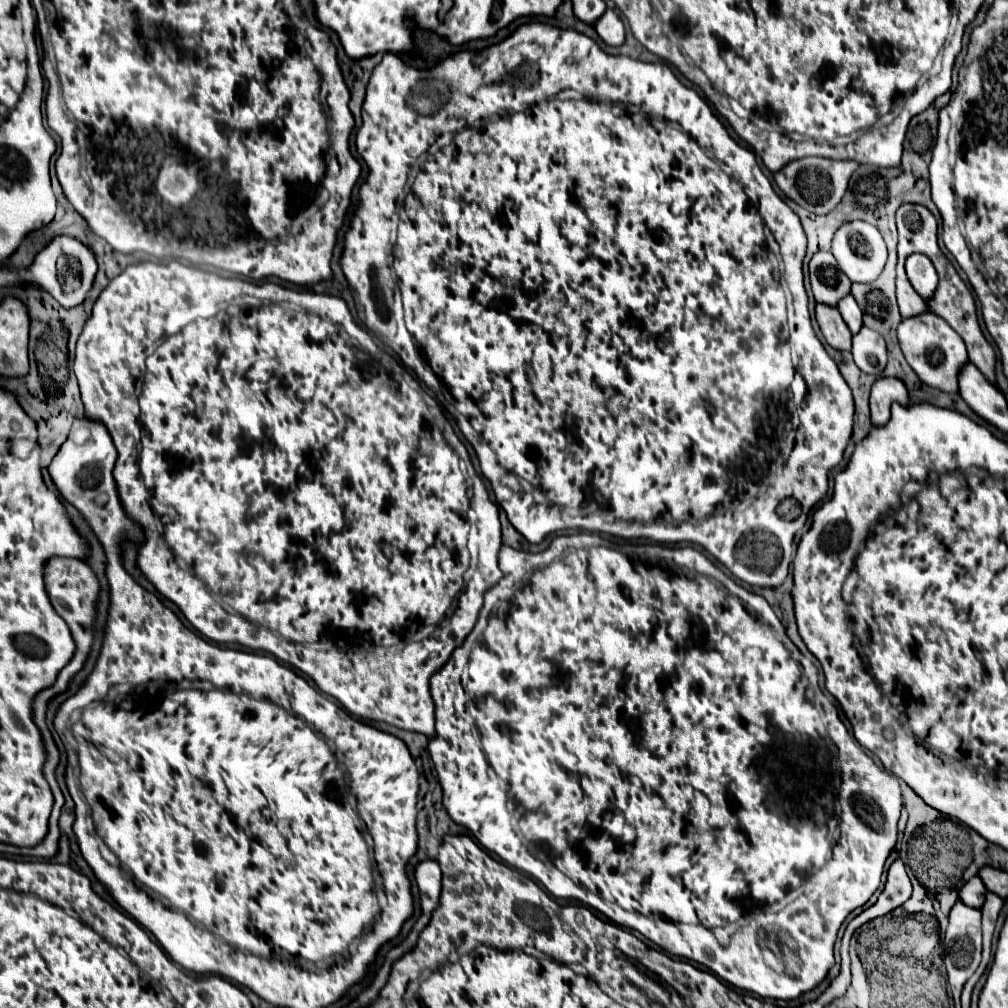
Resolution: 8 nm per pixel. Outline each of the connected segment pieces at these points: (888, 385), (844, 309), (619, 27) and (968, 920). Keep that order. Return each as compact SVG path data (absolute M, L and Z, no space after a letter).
M882 377L872 385L872 395L870 395L870 413L872 417L880 417L882 425L890 417L890 405L900 403L900 405L910 405L908 401L908 391L900 379L894 377Z
M846 295L840 303L838 303L838 311L842 313L842 319L846 321L848 329L856 335L862 327L862 311L858 307L858 303L854 301L852 295Z
M606 9L606 13L594 23L594 27L606 45L624 43L624 23L612 9Z
M960 901L952 907L950 921L948 921L948 927L946 927L946 933L944 933L944 947L946 947L944 965L946 965L946 971L948 971L948 983L950 983L950 989L952 989L954 1003L958 1003L960 991L962 991L966 979L976 971L976 967L980 963L982 933L980 933L980 911L978 909L966 907Z

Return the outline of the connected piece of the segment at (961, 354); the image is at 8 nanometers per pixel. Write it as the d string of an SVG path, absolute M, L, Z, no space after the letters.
M922 313L910 319L902 319L898 325L898 341L910 367L926 385L944 393L958 393L958 375L962 367L970 363L968 351L958 333L942 317L934 313Z

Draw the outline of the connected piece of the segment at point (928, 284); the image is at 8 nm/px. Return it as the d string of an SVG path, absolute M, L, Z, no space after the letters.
M920 253L910 255L906 259L906 273L908 273L908 279L914 285L914 289L924 299L930 299L934 295L934 289L938 285L938 275L936 275L932 261L928 261L928 257L924 257Z

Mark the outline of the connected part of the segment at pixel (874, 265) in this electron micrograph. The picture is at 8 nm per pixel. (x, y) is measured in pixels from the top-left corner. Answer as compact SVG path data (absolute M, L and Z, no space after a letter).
M866 221L844 223L832 241L832 255L854 283L872 283L886 265L886 243Z

